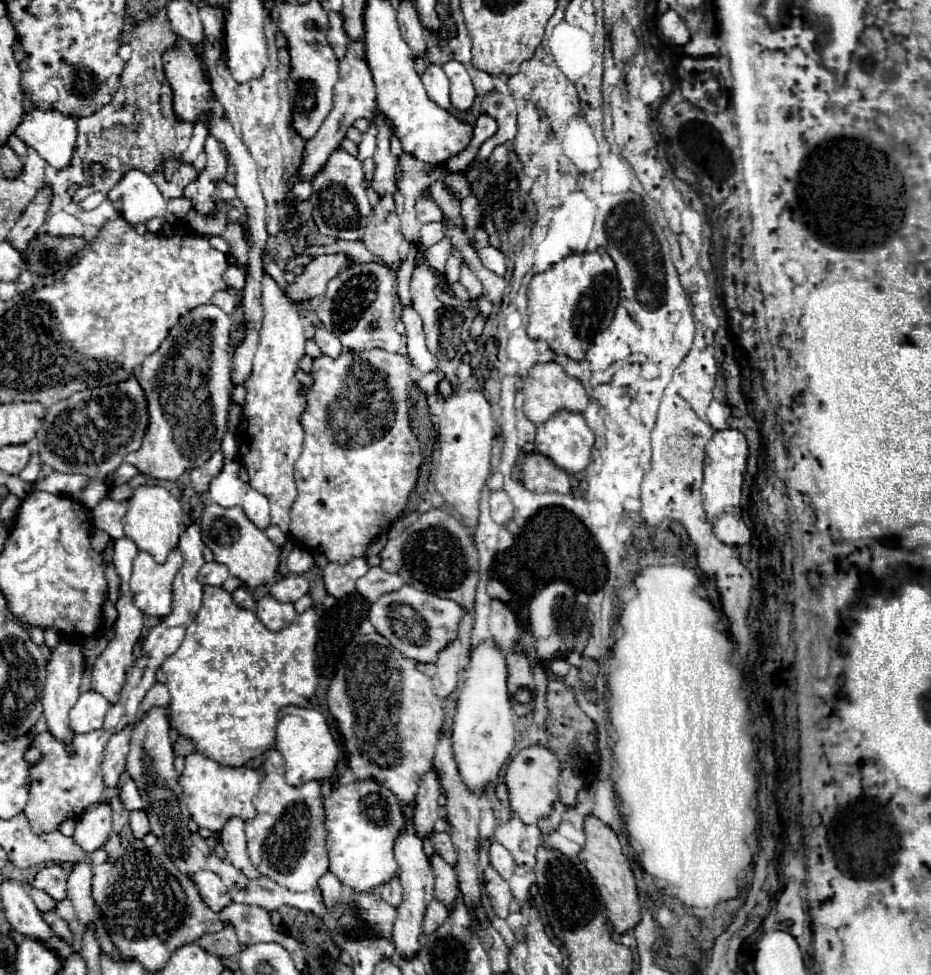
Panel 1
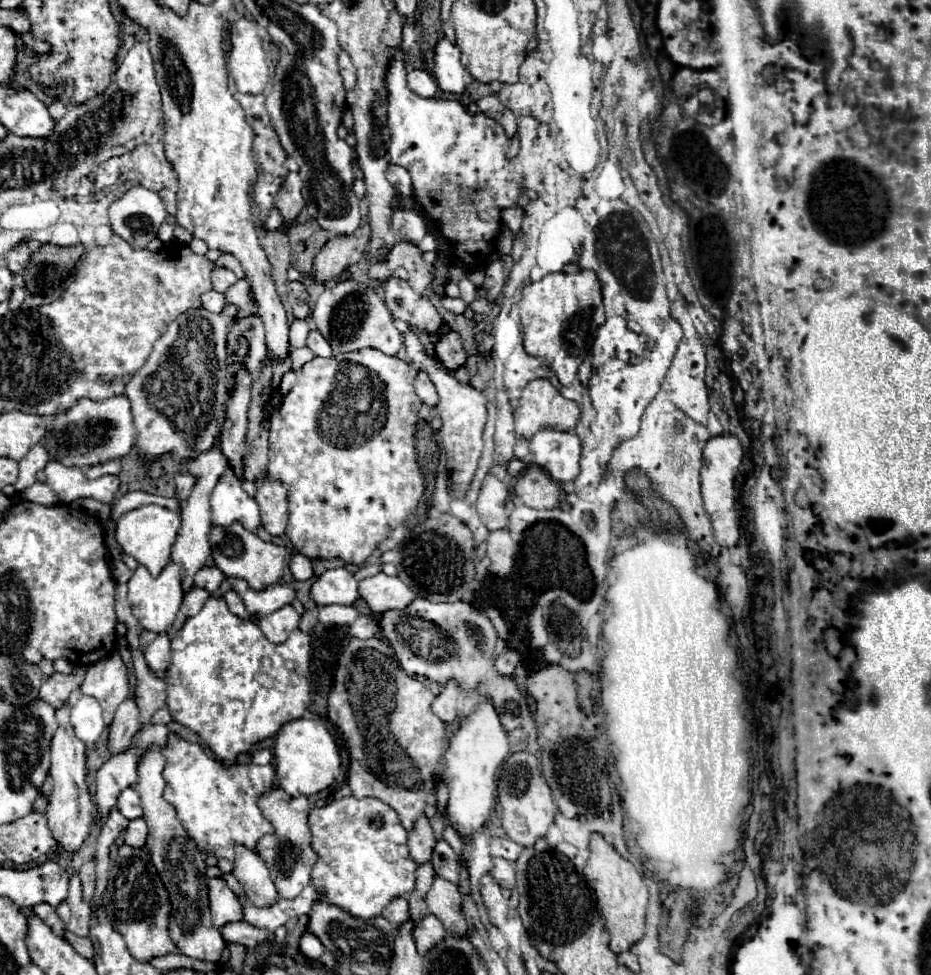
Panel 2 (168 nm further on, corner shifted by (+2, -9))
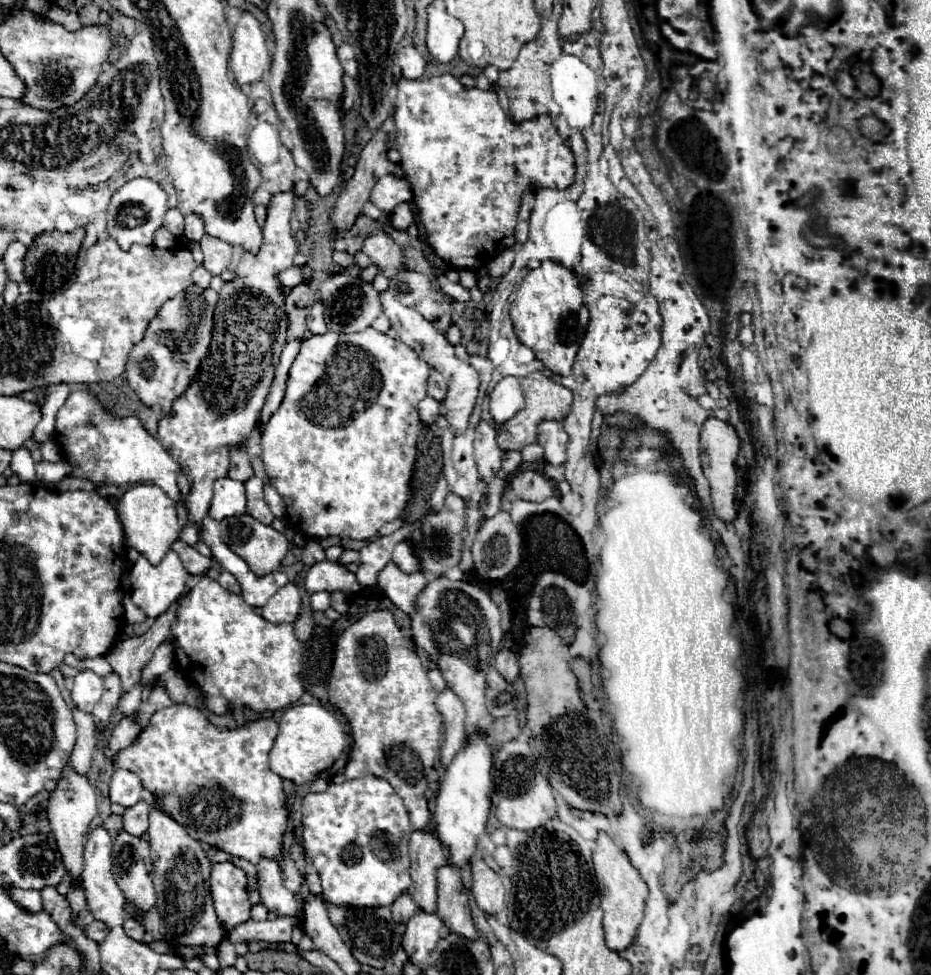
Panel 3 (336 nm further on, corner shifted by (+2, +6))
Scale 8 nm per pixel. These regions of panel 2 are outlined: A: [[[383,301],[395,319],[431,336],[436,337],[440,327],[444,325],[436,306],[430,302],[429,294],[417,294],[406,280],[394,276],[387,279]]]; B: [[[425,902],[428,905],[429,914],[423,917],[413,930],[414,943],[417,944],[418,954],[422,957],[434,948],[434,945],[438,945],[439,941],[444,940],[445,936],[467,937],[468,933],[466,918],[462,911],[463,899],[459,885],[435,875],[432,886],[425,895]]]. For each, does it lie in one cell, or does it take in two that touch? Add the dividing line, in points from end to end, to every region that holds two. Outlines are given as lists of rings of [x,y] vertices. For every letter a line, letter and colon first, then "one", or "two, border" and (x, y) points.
A: one
B: two, border (429, 913), (431, 912), (441, 922), (447, 934)

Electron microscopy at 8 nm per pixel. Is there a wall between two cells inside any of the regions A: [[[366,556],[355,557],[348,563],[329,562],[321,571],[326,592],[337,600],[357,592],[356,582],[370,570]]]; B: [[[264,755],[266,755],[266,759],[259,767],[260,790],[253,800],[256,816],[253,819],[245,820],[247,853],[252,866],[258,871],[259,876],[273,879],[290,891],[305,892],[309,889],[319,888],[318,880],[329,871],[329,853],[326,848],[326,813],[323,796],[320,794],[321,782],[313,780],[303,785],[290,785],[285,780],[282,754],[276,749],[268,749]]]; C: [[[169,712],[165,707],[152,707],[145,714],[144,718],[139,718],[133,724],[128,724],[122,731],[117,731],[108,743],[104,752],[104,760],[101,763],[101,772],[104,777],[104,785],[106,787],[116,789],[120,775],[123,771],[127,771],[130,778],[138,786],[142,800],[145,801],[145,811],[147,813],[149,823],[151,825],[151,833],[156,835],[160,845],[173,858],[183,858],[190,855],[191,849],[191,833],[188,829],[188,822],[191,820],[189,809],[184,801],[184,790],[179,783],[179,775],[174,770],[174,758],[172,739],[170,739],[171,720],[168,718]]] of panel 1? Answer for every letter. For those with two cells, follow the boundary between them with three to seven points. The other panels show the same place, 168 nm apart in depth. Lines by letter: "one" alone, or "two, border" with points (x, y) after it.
A: one
B: one
C: two, border (133, 724), (125, 758), (125, 769)

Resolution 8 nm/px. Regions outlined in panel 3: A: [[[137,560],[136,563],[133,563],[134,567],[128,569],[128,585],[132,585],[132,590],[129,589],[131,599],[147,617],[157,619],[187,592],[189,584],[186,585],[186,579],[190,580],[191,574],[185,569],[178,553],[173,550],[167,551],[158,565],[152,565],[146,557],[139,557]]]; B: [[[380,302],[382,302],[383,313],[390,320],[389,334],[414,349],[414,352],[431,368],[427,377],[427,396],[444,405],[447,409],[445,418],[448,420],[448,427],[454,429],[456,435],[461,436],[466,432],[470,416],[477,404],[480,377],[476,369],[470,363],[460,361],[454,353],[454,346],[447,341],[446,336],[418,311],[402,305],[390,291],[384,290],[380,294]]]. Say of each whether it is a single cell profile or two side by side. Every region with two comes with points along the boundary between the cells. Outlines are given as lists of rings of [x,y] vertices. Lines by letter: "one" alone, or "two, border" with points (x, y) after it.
A: one
B: two, border (431, 370), (436, 370), (446, 381), (446, 391), (442, 402)

